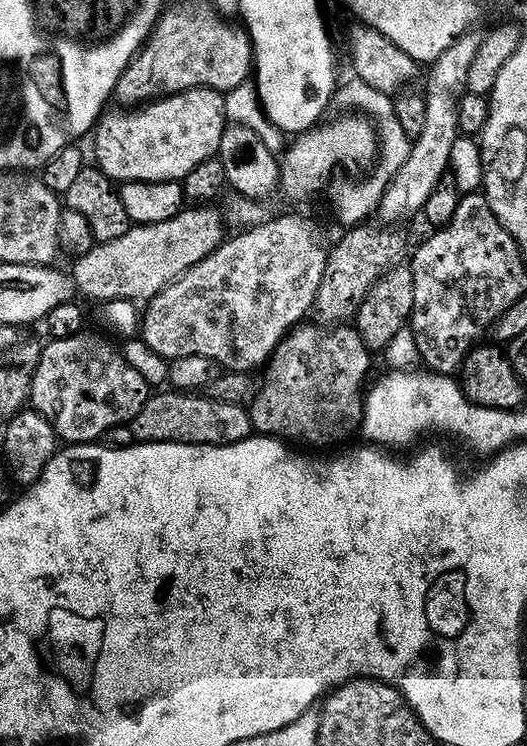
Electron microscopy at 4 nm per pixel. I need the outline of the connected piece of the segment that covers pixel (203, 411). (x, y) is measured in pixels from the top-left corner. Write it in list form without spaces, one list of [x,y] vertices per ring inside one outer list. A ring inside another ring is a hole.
[[[181,390],[149,395],[146,406],[130,421],[137,441],[146,444],[237,444],[253,435],[252,417],[247,407],[213,400],[207,394]]]

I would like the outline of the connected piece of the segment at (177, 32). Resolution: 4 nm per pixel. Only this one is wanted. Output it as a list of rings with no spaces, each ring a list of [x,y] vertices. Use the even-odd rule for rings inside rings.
[[[188,4],[185,8],[168,6],[161,11],[152,35],[120,75],[118,96],[128,103],[125,105],[136,106],[149,98],[185,92],[187,88],[215,88],[217,92],[227,94],[250,80],[254,57],[247,31],[231,28],[226,21],[216,17],[217,9],[212,8]]]

